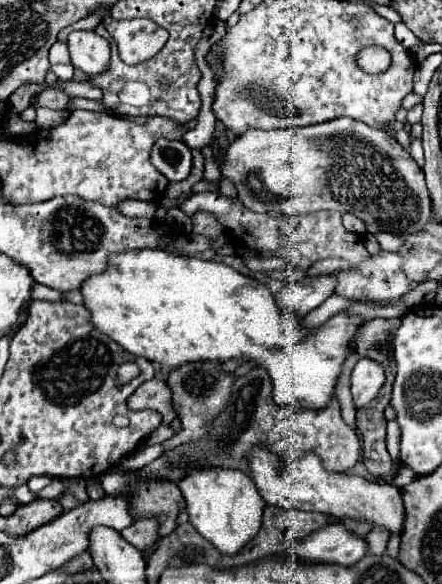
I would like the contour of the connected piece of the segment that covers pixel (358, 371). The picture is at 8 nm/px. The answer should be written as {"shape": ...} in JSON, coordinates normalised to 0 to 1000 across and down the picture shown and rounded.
{"shape":[[[814,613],[796,634],[792,654],[805,699],[828,695],[837,685],[851,682],[851,675],[869,658],[869,630],[837,613]]]}

